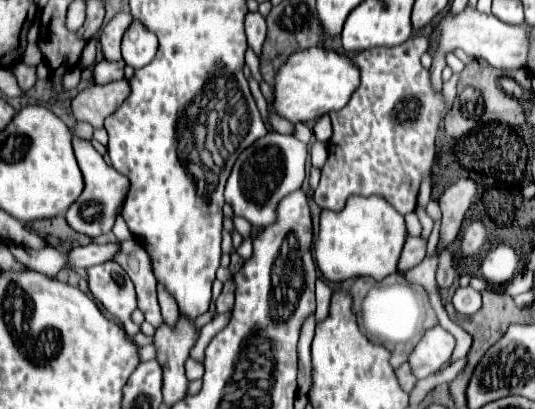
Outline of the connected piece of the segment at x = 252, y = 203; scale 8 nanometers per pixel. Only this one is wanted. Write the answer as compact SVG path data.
M268 132L268 136L256 140L250 148L246 148L238 160L234 162L234 168L230 172L230 178L226 182L226 202L234 208L236 216L246 218L256 228L266 228L274 222L276 206L278 202L298 190L304 182L304 168L308 158L308 146L294 136L284 136L278 132Z

